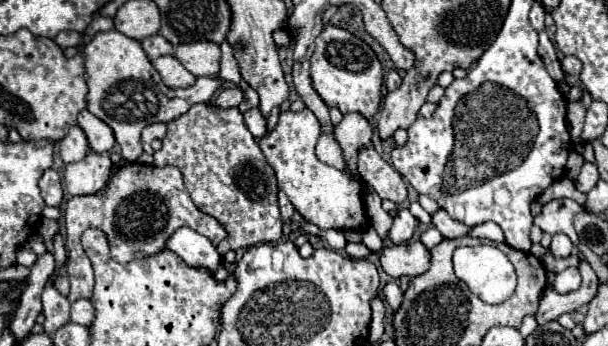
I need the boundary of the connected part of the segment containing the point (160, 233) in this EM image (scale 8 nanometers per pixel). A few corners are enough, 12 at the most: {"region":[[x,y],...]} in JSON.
{"region":[[127,163],[101,195],[65,205],[69,301],[93,295],[85,229],[117,263],[189,227],[219,245],[177,167]]}

